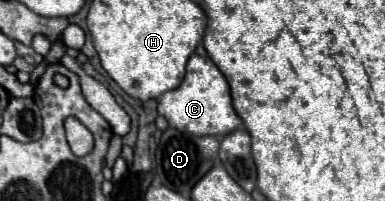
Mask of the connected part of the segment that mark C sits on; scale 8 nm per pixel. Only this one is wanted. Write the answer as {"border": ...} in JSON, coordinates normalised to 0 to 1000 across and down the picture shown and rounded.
{"border":[[[499,274],[488,294],[473,423],[431,453],[410,493],[410,562],[442,612],[442,632],[494,672],[592,672],[629,632],[629,592],[603,532],[603,473],[587,383],[571,363],[551,294],[519,274]]]}

